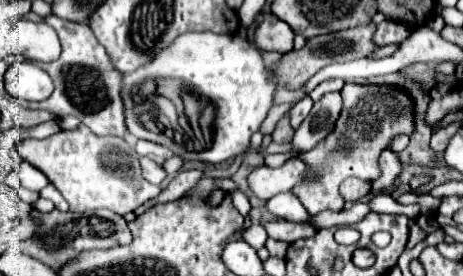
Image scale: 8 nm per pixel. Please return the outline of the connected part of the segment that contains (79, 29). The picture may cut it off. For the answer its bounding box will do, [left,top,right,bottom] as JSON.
[22,16,126,136]

